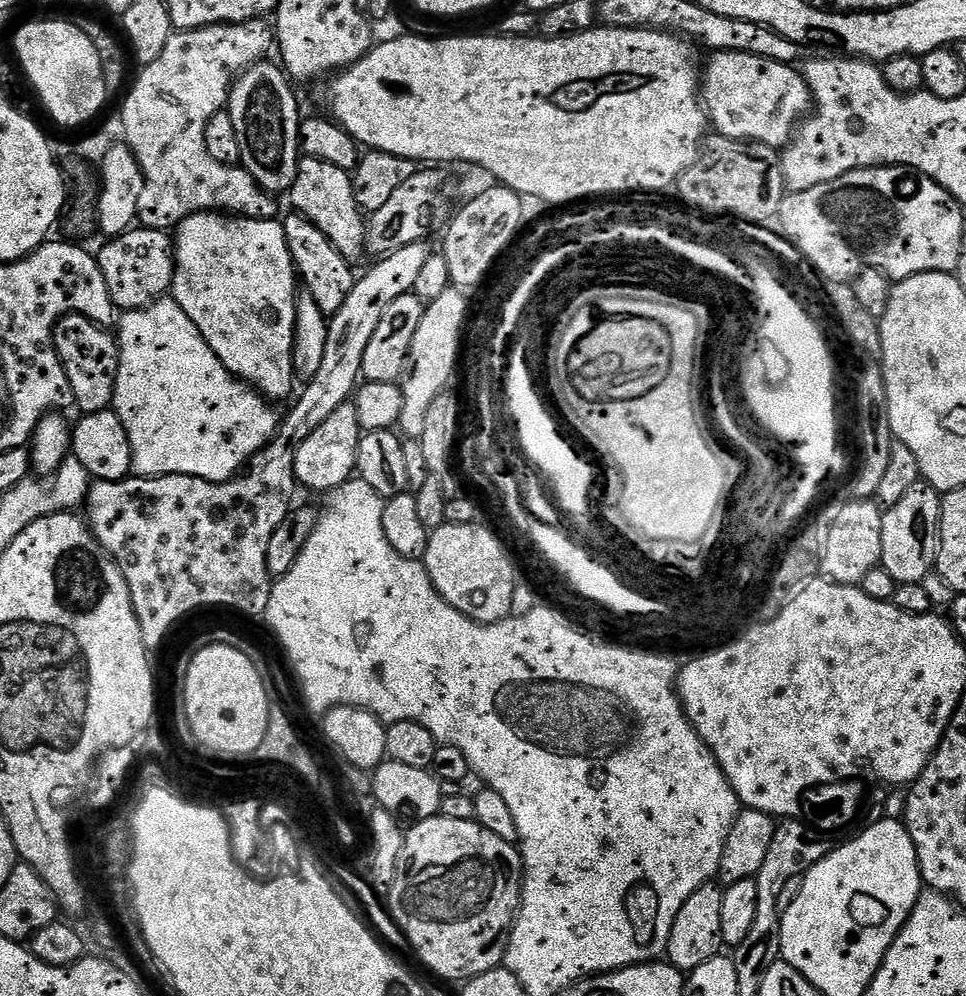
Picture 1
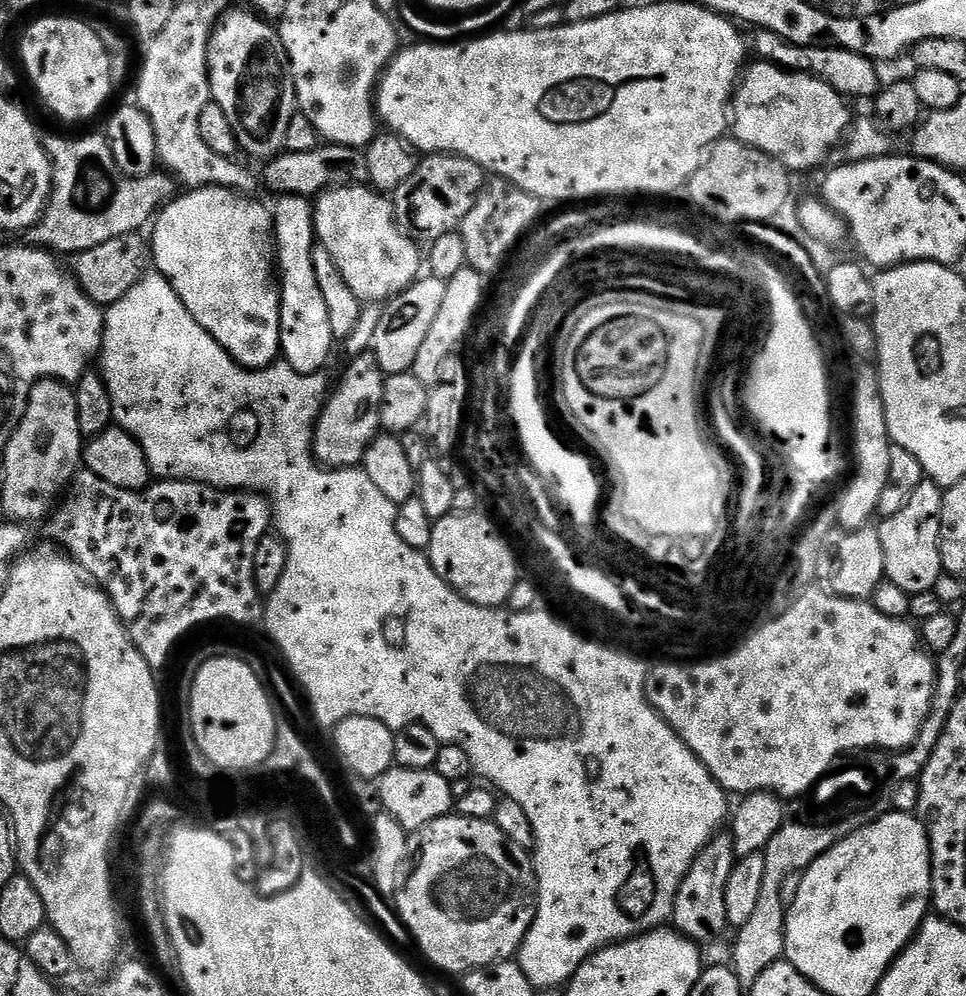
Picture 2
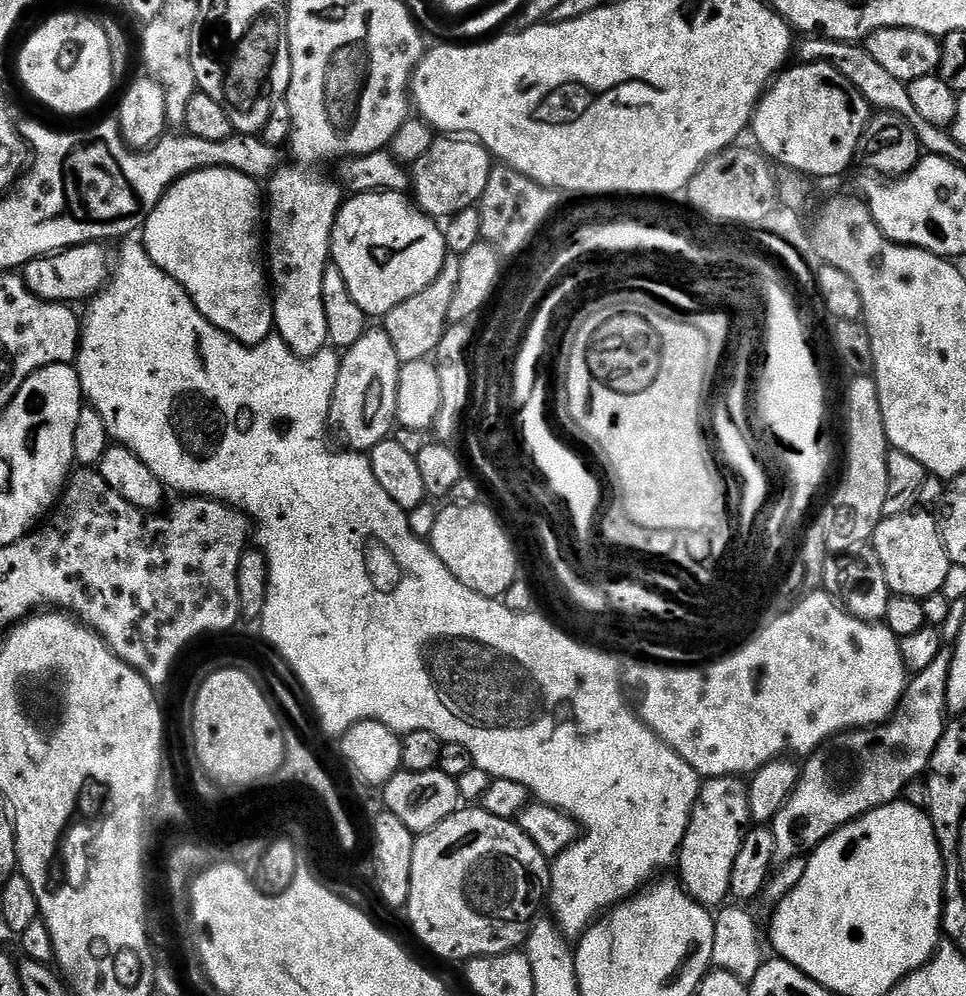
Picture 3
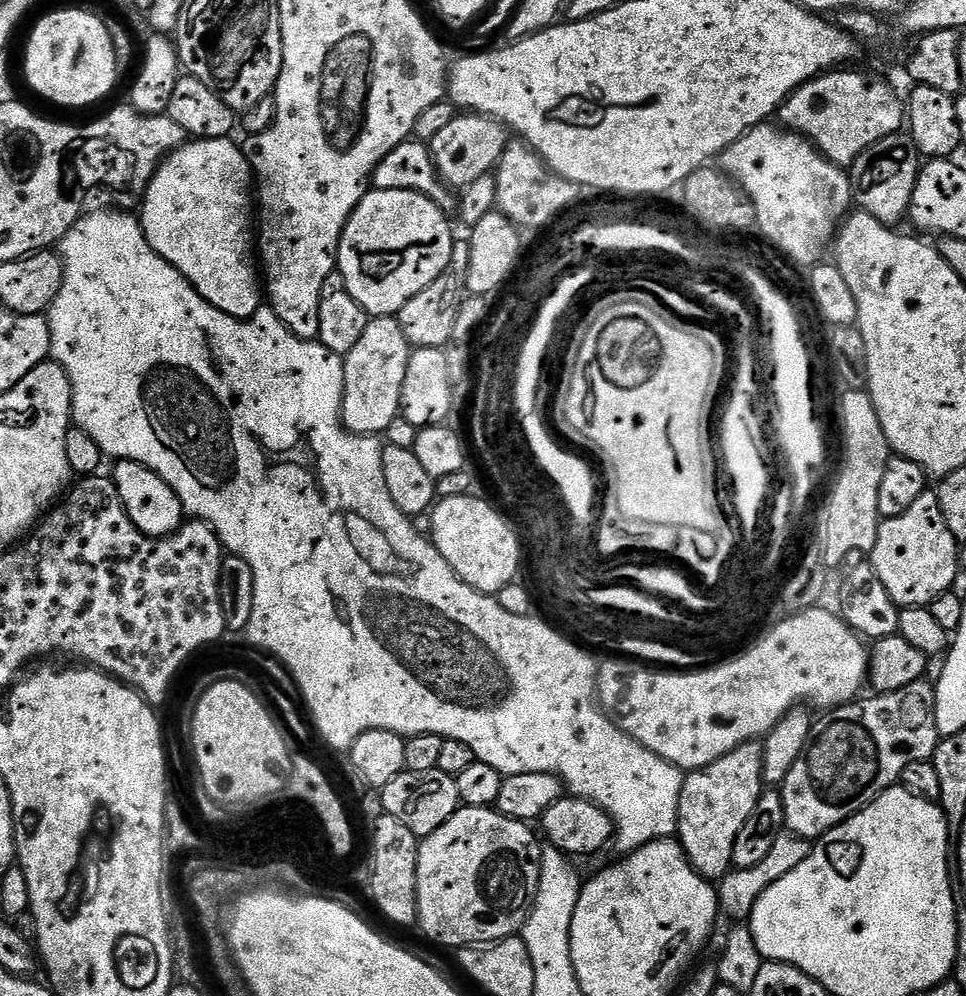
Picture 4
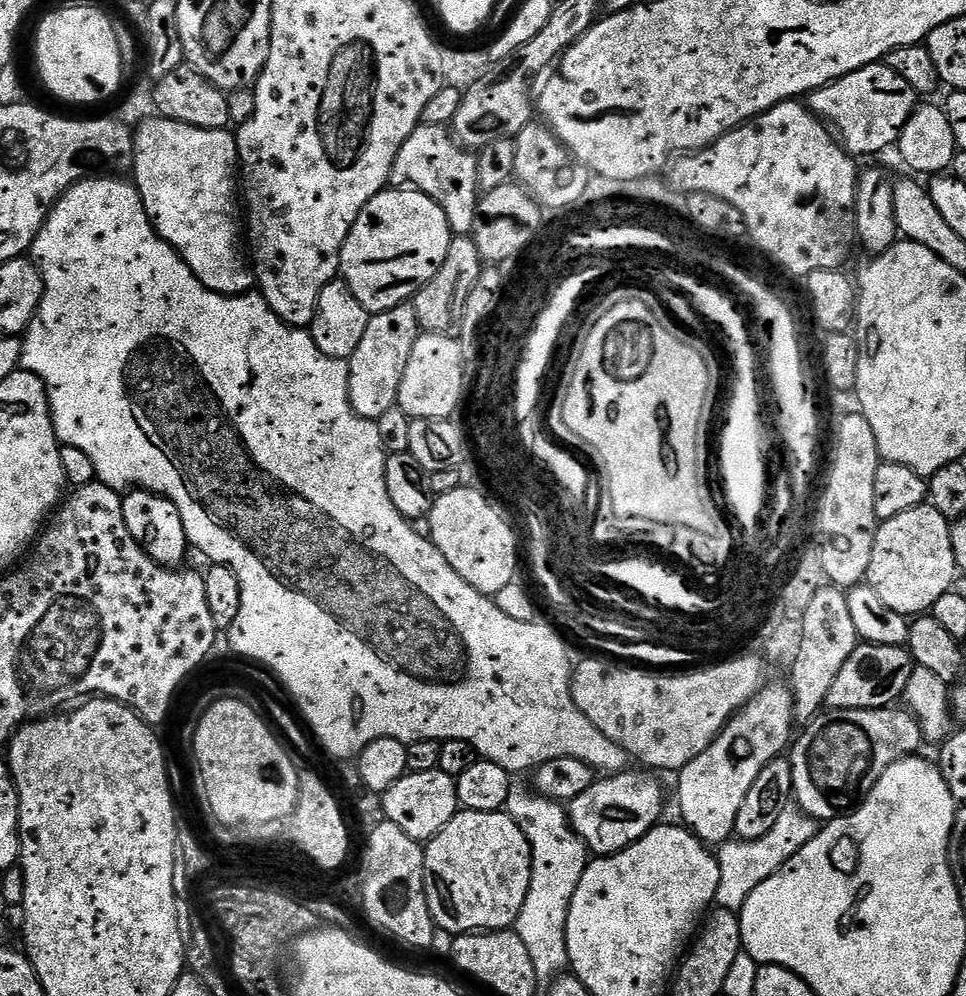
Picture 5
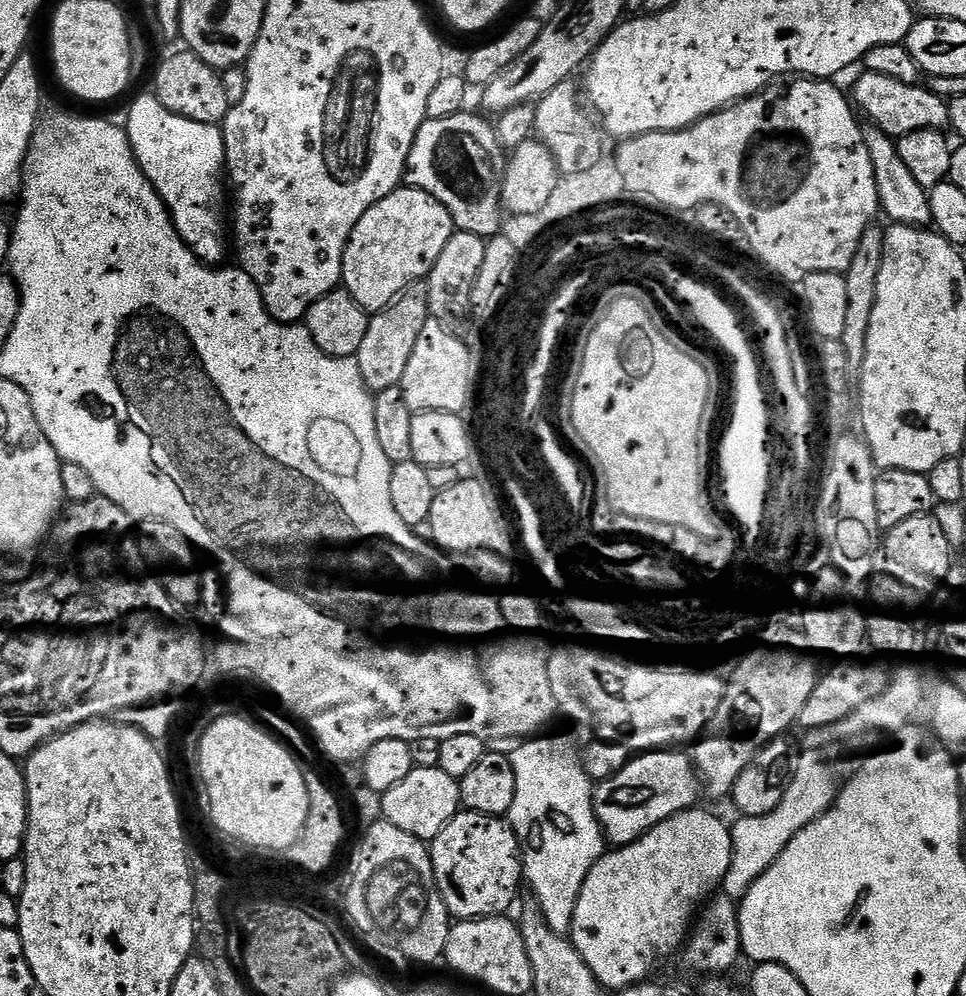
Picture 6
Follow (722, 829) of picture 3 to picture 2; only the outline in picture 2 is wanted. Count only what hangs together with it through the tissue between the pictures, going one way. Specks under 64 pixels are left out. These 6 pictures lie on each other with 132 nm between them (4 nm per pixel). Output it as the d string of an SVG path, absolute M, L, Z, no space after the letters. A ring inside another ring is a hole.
M731 835L713 836L712 841L694 858L686 878L682 878L682 886L676 895L670 917L675 931L695 940L700 946L705 946L711 940L718 939L724 931L729 931L730 925L726 918L726 882L730 882L730 874L737 862Z

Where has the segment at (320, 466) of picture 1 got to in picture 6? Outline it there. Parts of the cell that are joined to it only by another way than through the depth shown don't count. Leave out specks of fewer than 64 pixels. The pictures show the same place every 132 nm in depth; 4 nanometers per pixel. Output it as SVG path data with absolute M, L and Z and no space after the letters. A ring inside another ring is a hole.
M417 282L369 319L366 338L362 338L362 346L354 357L369 392L377 394L399 385L410 363L410 354L414 354L414 342L418 342L418 334L422 334L422 326L426 326L429 318L428 290L423 283Z

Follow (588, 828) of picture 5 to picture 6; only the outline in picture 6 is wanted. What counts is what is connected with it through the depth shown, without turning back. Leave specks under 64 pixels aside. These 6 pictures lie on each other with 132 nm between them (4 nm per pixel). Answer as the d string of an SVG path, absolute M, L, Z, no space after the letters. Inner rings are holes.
M653 750L633 755L628 764L614 774L614 778L601 780L595 785L592 801L596 817L600 823L600 829L604 832L605 841L612 846L632 844L644 833L658 826L666 818L670 818L679 812L685 812L687 808L697 807L699 796L702 796L702 781L700 773L691 755L684 750Z

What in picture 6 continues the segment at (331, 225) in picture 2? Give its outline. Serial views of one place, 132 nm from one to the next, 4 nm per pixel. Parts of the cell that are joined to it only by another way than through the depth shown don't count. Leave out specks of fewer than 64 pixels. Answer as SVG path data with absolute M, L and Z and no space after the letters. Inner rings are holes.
M407 186L397 188L386 198L372 204L370 210L366 210L366 214L362 214L362 218L354 226L344 251L343 287L364 307L365 312L380 312L405 288L410 288L427 277L434 262L438 262L438 254L442 254L446 242L450 242L453 231L452 215L429 192Z

